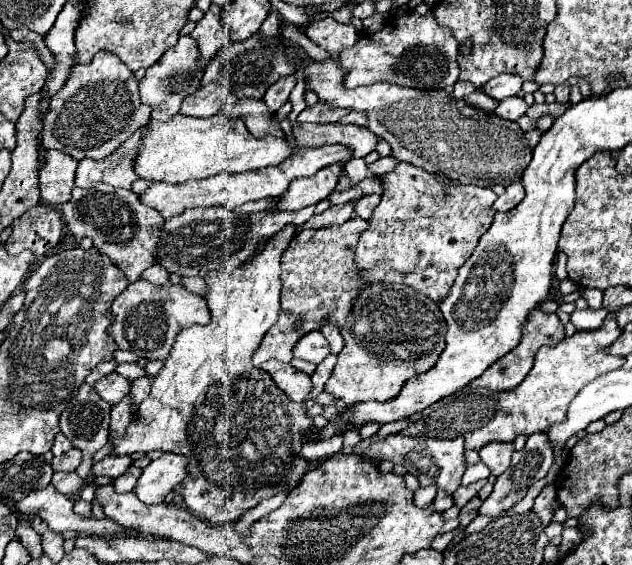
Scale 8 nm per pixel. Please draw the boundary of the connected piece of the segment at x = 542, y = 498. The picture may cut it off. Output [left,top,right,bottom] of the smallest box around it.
[533,484,557,525]

